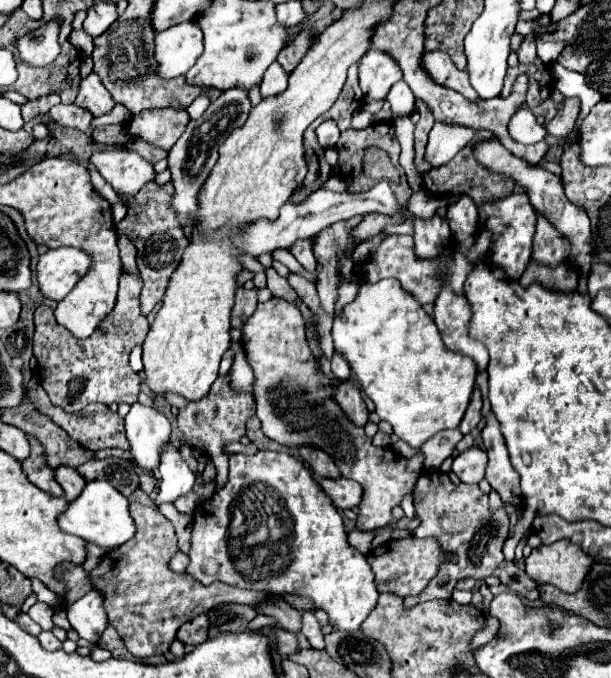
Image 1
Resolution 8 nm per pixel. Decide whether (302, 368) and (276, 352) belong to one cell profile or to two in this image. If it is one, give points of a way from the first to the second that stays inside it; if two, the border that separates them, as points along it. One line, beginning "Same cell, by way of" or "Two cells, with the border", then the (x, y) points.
Same cell, by way of (286, 368)

